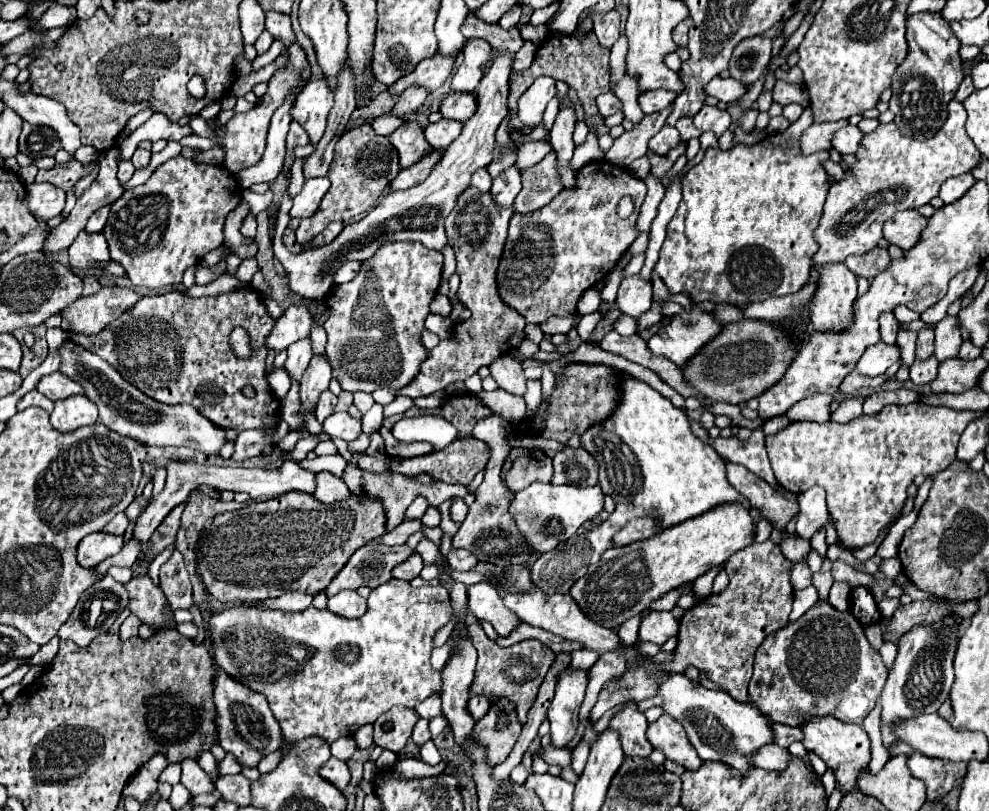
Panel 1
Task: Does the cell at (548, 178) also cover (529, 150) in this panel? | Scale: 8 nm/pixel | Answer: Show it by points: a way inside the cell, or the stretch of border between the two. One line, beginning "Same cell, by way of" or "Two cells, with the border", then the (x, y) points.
Two cells, with the border (521, 170), (532, 167), (532, 165), (535, 165), (535, 162), (542, 160), (548, 155), (551, 150)

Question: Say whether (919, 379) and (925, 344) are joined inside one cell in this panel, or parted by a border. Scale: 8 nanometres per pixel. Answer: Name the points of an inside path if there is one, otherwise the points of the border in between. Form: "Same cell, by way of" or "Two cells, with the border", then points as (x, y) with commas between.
Two cells, with the border (916, 360), (925, 361), (928, 360), (931, 356), (933, 356)

